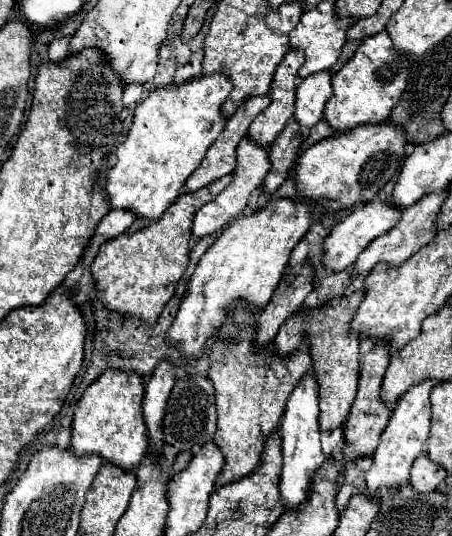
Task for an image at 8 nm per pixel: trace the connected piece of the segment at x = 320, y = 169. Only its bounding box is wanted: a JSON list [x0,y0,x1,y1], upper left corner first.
[295,120,407,208]

